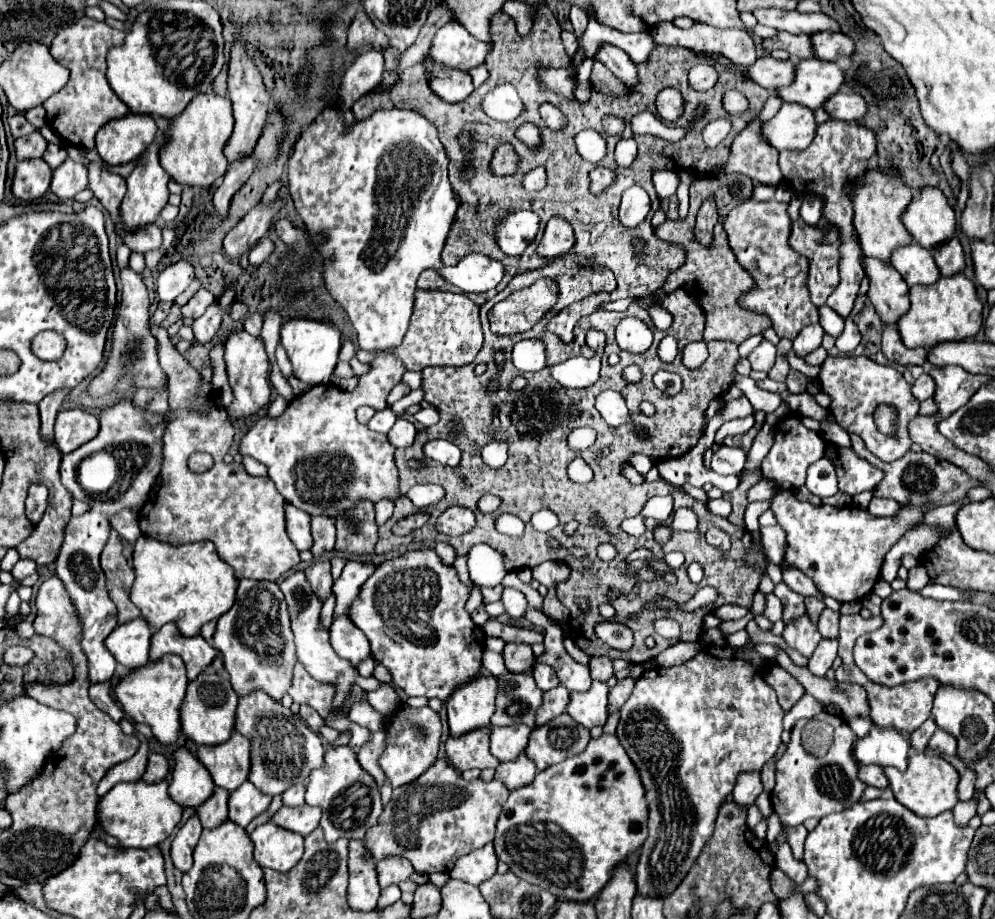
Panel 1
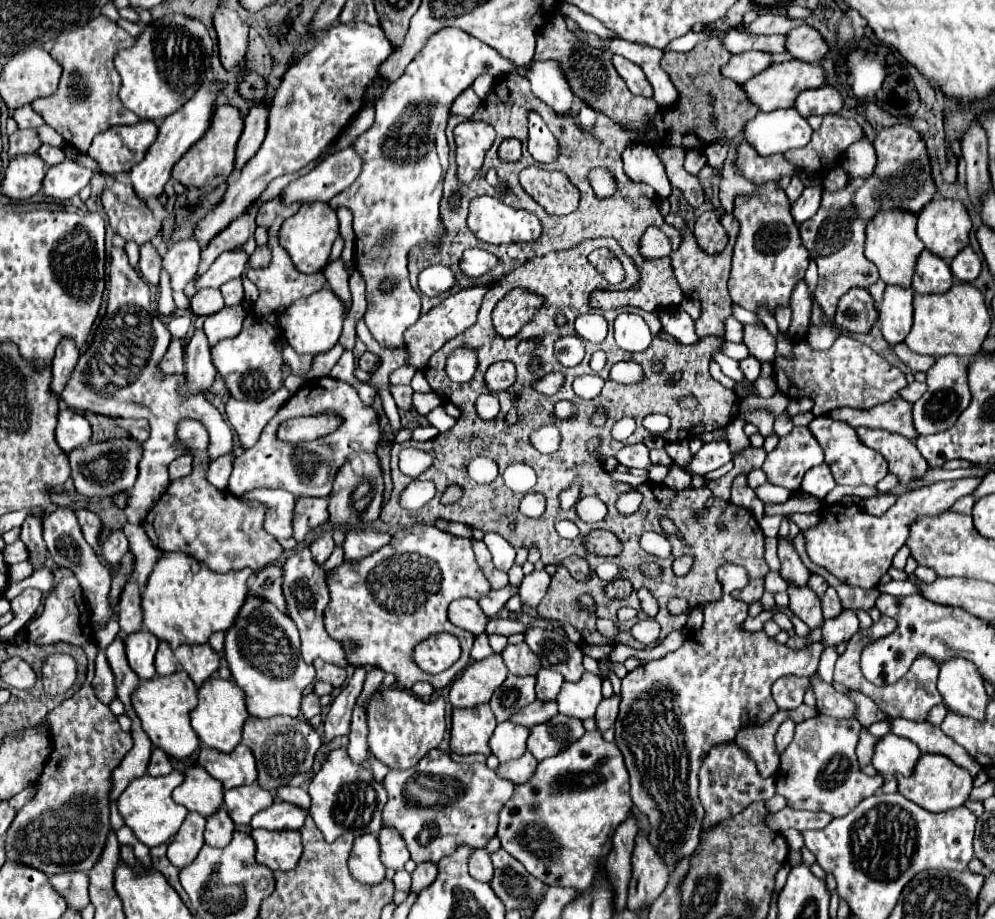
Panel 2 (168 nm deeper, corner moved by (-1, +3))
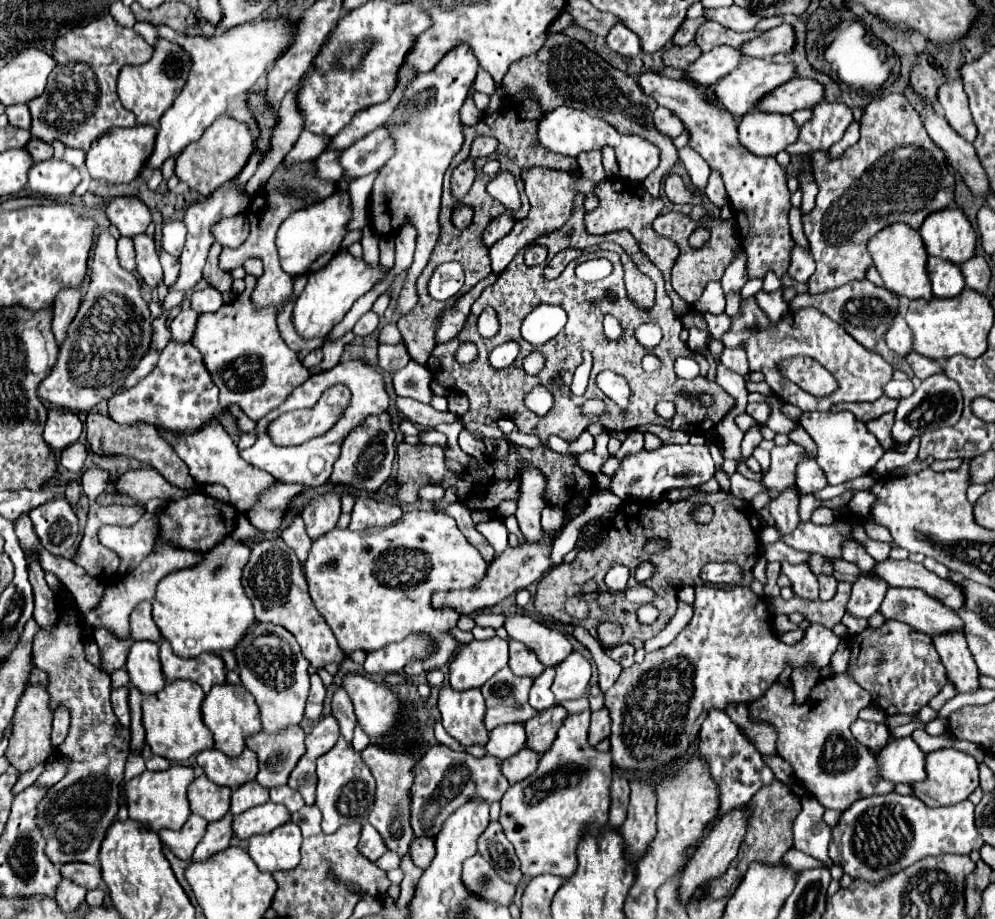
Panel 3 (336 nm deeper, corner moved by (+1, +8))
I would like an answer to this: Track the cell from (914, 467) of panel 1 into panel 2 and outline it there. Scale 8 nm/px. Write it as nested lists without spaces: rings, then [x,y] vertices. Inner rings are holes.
[[[859,427],[857,433],[867,447],[879,451],[887,459],[889,473],[897,475],[903,485],[921,477],[929,469],[927,461],[921,457],[915,443],[907,437],[899,437],[897,433],[889,433],[885,429],[867,427]]]

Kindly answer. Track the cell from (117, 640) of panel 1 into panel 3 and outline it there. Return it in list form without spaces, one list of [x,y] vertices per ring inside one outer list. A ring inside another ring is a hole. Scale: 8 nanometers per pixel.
[[[149,640],[133,642],[127,664],[131,684],[143,694],[155,694],[165,686],[165,676],[159,664],[159,646]]]

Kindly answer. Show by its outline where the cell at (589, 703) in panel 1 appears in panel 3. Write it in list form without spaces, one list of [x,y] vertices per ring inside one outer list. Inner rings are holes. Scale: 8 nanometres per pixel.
[[[573,652],[567,660],[563,660],[563,664],[559,664],[559,668],[555,668],[555,672],[557,676],[551,692],[555,694],[557,704],[587,696],[591,682],[591,664],[587,658],[583,658],[579,652]]]

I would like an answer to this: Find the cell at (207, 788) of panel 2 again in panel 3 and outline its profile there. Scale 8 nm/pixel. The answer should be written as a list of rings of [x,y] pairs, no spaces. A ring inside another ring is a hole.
[[[205,774],[191,782],[187,794],[189,794],[191,812],[203,816],[207,822],[219,820],[229,812],[231,790],[207,780]]]

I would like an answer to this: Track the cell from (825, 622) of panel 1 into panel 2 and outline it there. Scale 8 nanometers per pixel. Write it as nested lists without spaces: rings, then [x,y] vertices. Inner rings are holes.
[[[829,587],[829,589],[825,591],[825,595],[821,597],[821,605],[823,605],[823,617],[825,617],[825,619],[835,617],[835,615],[839,615],[839,613],[843,611],[841,601],[839,601],[839,597],[837,597],[837,591],[835,591],[833,587]]]

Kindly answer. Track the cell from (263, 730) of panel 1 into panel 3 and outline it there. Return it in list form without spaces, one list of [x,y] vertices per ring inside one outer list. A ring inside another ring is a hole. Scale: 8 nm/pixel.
[[[289,726],[277,734],[259,732],[247,738],[247,748],[259,758],[257,782],[265,788],[283,786],[307,750],[305,730],[301,726]]]

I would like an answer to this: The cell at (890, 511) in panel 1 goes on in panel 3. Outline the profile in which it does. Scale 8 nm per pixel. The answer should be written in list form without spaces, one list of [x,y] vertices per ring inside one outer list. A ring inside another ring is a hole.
[[[855,492],[853,500],[849,502],[849,510],[851,510],[853,514],[865,518],[865,516],[871,514],[871,508],[873,508],[875,502],[877,502],[875,494],[871,494],[871,492]]]

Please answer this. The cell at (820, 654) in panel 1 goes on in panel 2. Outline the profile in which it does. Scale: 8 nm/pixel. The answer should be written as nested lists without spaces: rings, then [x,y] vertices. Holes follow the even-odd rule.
[[[843,609],[841,615],[831,617],[829,621],[823,623],[823,639],[821,643],[825,647],[837,647],[843,641],[849,641],[853,633],[859,629],[859,617],[857,609]]]

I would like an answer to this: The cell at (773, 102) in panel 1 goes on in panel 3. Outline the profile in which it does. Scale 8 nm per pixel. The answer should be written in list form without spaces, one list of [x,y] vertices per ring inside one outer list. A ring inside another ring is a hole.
[[[711,170],[709,182],[707,182],[707,186],[705,186],[705,194],[707,194],[707,198],[709,198],[709,200],[711,200],[713,204],[717,204],[719,208],[721,208],[723,204],[727,204],[727,194],[725,194],[725,186],[723,186],[723,180],[721,180],[719,172]]]

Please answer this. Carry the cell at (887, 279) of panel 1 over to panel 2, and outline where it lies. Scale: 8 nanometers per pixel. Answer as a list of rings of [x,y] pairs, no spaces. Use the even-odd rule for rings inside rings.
[[[887,285],[883,301],[877,305],[879,327],[889,345],[903,343],[913,321],[913,291],[897,285]]]

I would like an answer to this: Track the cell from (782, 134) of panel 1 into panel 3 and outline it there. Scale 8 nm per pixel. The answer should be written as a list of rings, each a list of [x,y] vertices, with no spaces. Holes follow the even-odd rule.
[[[751,110],[739,120],[739,140],[757,156],[775,156],[793,144],[799,136],[799,126],[791,116]]]

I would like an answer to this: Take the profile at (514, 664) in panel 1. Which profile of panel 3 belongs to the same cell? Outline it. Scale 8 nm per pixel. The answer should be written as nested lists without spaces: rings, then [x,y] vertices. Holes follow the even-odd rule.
[[[509,640],[509,668],[517,676],[537,678],[545,668],[539,664],[537,656],[517,640]]]

